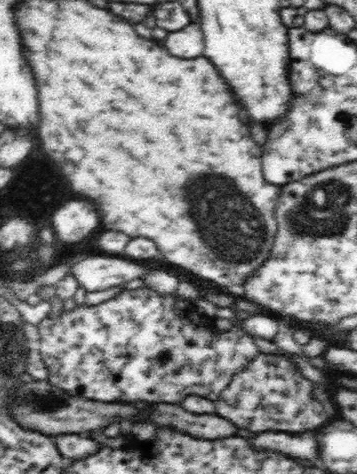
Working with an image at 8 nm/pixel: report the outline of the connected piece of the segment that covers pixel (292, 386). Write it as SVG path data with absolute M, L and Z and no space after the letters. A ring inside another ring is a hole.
M259 352L255 359L232 376L215 403L215 413L236 424L245 434L260 432L298 433L315 430L328 417L321 402L313 397L314 383L305 378L297 366L281 354Z

